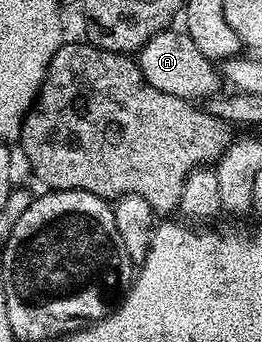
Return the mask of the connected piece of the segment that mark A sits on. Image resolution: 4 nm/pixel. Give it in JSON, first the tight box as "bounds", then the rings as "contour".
{"bounds":[138,28,222,100],"contour":[[[169,28],[162,31],[139,50],[138,61],[142,76],[146,76],[146,80],[158,88],[158,92],[170,92],[179,98],[207,100],[213,94],[221,93],[222,79],[213,59],[202,56],[188,33],[177,30]]]}

